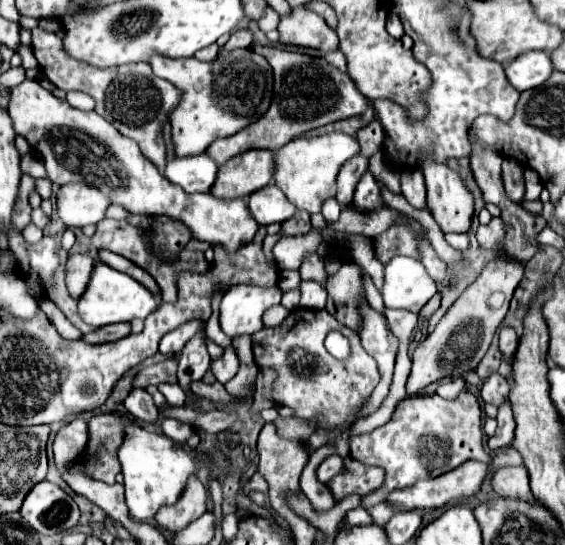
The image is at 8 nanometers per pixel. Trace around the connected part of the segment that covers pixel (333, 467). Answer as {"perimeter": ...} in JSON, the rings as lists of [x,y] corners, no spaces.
{"perimeter":[[[328,457],[328,459],[324,459],[324,461],[320,463],[318,471],[316,471],[318,481],[324,483],[324,485],[328,485],[328,481],[332,481],[336,475],[340,475],[340,473],[346,471],[342,465],[344,465],[344,463],[342,463],[340,457]]]}

